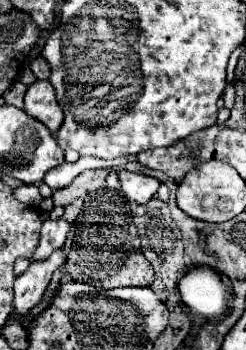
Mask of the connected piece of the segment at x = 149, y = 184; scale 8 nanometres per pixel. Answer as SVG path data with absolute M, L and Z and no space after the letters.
M120 171L118 179L120 179L120 189L126 195L126 199L136 201L136 203L148 203L160 187L158 179L140 175L140 173L130 173L130 171Z

